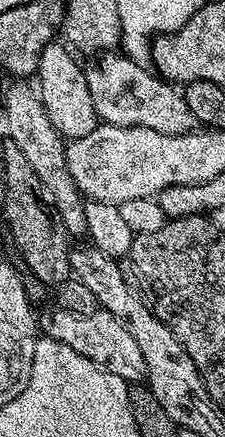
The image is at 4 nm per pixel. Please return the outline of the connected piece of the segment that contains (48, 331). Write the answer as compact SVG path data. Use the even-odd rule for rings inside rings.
M55 308L54 311L39 317L38 326L45 337L66 344L78 355L112 372L113 375L120 376L128 384L134 384L138 378L145 377L146 362L143 360L140 346L125 321L115 311L99 308L90 314L74 314L71 310Z

